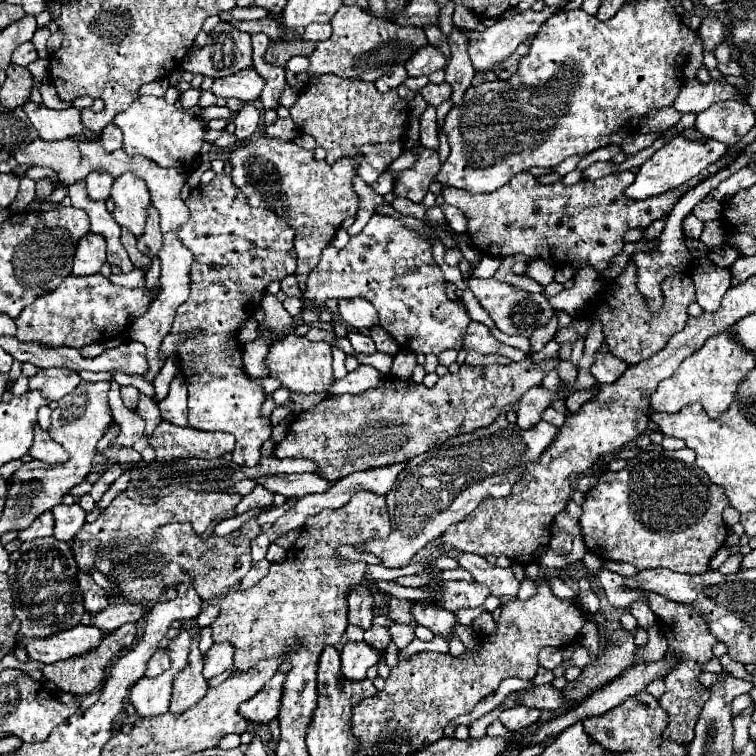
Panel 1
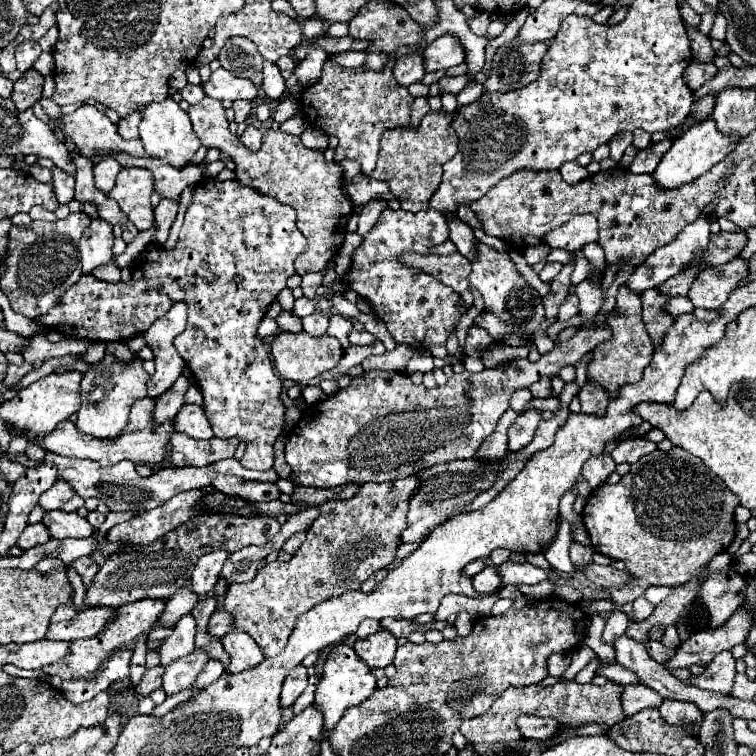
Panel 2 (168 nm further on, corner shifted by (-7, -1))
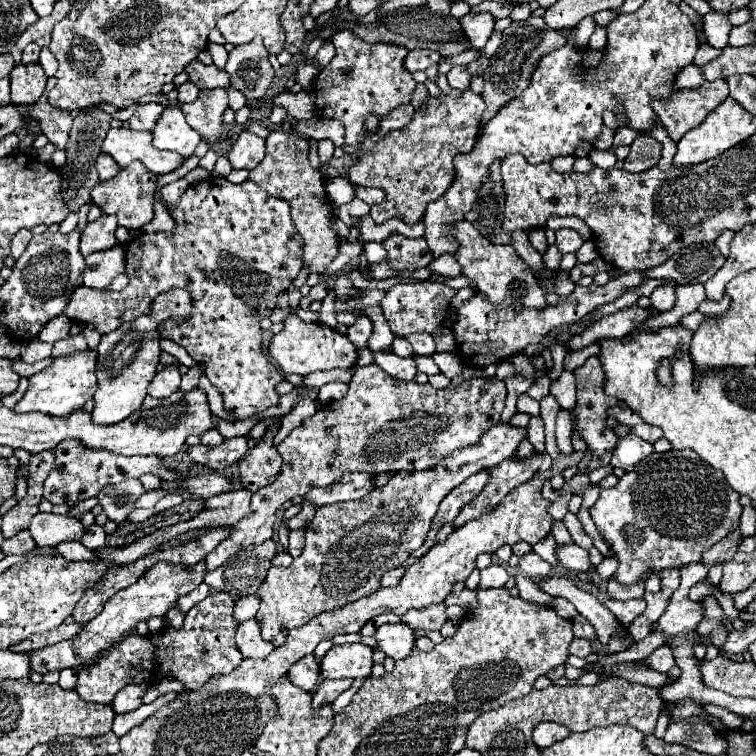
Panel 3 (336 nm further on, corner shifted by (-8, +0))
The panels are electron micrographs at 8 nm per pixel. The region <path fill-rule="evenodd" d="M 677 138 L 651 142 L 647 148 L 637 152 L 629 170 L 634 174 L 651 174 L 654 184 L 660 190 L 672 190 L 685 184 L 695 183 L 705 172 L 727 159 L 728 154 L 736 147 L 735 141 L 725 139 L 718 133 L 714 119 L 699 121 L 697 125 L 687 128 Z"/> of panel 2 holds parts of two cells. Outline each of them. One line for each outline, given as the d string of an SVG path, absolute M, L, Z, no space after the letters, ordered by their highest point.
M714 119L699 121L697 125L687 128L677 138L671 139L671 146L663 154L658 166L652 172L654 184L660 190L672 190L685 184L695 183L705 172L711 171L712 167L727 159L728 154L736 147L735 141L725 139L718 133Z
M671 138L660 142L651 142L647 148L637 152L634 161L630 164L629 170L634 174L652 174L664 153L671 146Z

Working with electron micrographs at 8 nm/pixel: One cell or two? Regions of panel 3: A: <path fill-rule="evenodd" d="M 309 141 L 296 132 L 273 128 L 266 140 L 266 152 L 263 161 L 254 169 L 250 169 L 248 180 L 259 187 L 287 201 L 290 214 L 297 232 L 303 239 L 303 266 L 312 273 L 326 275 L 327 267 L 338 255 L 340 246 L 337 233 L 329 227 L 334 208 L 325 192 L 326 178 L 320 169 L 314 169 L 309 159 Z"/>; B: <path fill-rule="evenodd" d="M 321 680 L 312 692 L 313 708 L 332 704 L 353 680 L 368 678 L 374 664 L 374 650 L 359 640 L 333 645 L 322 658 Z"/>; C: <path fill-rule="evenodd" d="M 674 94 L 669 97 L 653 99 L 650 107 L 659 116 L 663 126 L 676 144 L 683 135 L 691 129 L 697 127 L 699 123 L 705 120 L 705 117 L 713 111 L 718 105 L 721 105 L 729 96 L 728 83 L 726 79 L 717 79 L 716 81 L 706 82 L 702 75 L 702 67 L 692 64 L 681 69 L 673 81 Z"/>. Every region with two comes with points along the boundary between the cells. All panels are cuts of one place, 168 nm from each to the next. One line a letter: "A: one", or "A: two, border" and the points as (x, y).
A: one
B: two, border (321, 679), (347, 677), (352, 680)
C: two, border (706, 82), (702, 82), (698, 86), (674, 90)

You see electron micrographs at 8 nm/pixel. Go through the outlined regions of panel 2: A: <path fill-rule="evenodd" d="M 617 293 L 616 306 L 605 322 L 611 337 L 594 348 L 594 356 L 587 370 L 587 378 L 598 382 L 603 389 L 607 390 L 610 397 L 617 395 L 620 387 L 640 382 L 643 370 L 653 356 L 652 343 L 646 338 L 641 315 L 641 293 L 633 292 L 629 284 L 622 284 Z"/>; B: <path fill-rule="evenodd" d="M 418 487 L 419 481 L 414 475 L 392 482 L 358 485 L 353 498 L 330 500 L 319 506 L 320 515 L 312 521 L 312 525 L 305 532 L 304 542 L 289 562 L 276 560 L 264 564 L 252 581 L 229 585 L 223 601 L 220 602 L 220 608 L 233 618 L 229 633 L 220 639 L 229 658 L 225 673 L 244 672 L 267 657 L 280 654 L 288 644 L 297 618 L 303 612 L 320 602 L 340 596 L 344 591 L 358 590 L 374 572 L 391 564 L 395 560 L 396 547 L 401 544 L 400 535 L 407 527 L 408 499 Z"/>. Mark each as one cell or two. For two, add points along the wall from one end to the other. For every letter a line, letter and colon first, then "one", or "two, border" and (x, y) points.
A: one
B: two, border (229, 631), (244, 630), (266, 657)

